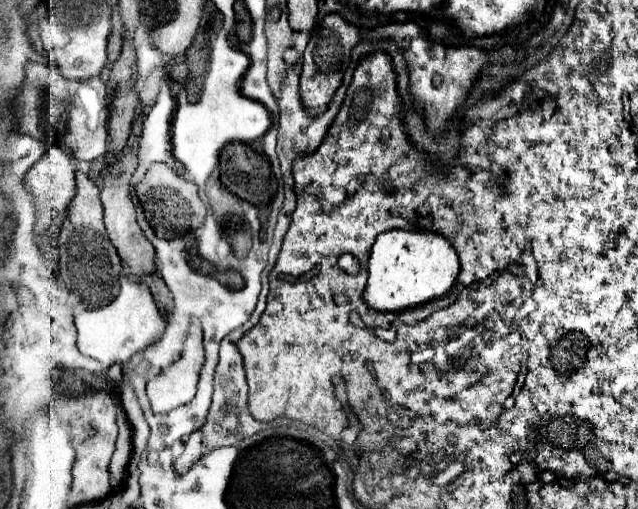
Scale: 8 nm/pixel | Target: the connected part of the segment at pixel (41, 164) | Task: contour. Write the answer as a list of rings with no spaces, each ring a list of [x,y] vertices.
[[[51,146],[43,154],[43,158],[25,174],[25,182],[35,198],[35,204],[37,204],[37,234],[39,236],[43,232],[47,232],[51,220],[59,212],[65,212],[69,202],[73,200],[73,196],[75,196],[75,172],[77,172],[77,166],[75,166],[73,152],[63,148],[63,146]]]

